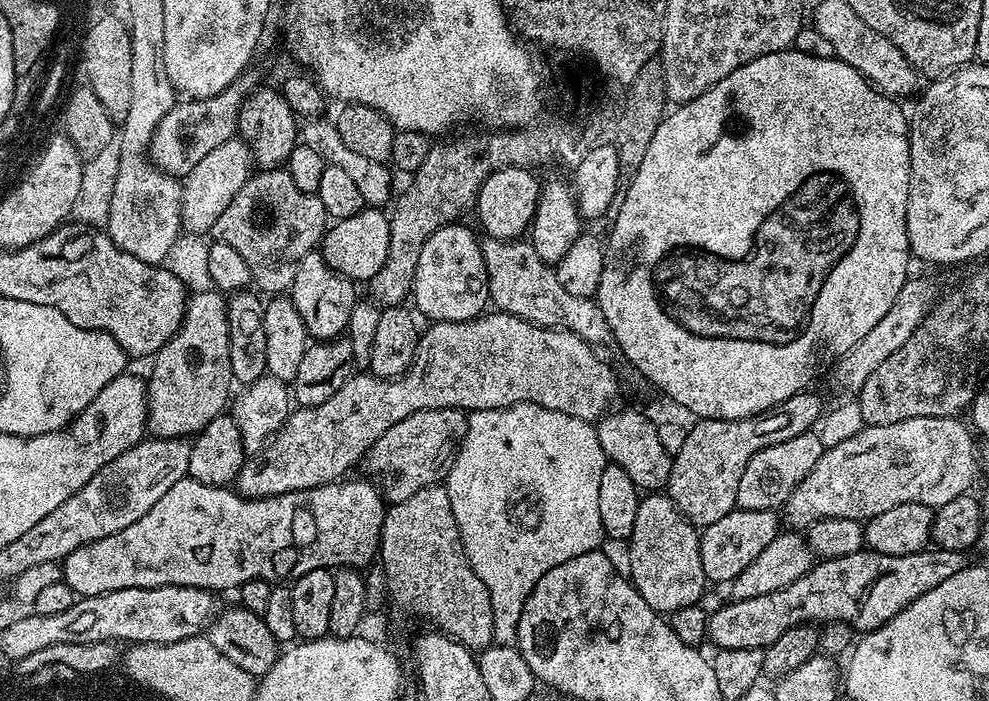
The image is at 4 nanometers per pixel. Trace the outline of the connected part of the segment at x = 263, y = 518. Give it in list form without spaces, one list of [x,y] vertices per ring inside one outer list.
[[[191,478],[179,480],[138,522],[113,536],[82,545],[65,557],[62,561],[63,583],[69,584],[77,597],[86,597],[126,587],[236,590],[251,580],[284,582],[319,568],[336,570],[347,566],[363,569],[363,564],[377,559],[386,504],[381,493],[367,484],[367,479],[347,480],[320,484],[305,492],[264,496],[260,500],[245,498],[228,486],[215,488]]]

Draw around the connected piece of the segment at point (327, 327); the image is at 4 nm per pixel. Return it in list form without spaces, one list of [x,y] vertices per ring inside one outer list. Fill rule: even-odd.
[[[313,250],[301,258],[294,268],[290,299],[295,302],[296,308],[302,314],[304,325],[308,327],[309,337],[327,342],[339,337],[343,333],[340,331],[349,327],[352,311],[358,301],[356,288],[357,285],[347,276],[336,272],[319,251]]]

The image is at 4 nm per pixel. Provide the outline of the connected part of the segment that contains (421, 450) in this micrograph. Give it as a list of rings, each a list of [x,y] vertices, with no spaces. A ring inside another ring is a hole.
[[[423,408],[390,426],[390,430],[370,446],[362,468],[369,472],[369,477],[380,479],[383,499],[389,505],[406,502],[406,498],[418,494],[418,490],[439,485],[447,477],[467,433],[468,416],[461,409]]]

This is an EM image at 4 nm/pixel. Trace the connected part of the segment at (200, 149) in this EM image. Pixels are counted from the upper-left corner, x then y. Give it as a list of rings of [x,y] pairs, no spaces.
[[[236,90],[218,94],[215,98],[180,98],[168,115],[162,118],[159,129],[153,134],[150,156],[161,170],[171,174],[188,174],[193,165],[205,160],[206,154],[222,146],[224,140],[233,139],[232,124],[242,116],[242,100]]]

